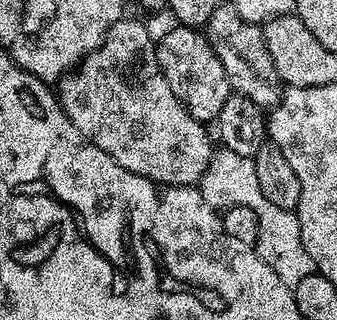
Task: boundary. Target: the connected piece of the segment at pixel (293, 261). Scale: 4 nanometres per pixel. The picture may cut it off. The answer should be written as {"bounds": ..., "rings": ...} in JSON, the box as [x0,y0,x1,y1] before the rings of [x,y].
{"bounds":[199,139,317,291],"rings":[[[220,139],[210,140],[205,153],[204,167],[199,175],[199,188],[211,203],[214,211],[224,211],[235,207],[255,207],[263,219],[263,235],[256,247],[256,254],[283,279],[283,283],[294,291],[303,279],[317,272],[315,259],[311,259],[311,247],[307,247],[307,235],[303,235],[303,223],[297,209],[275,207],[263,199],[257,182],[257,166],[250,154],[231,147],[231,143]]]}

